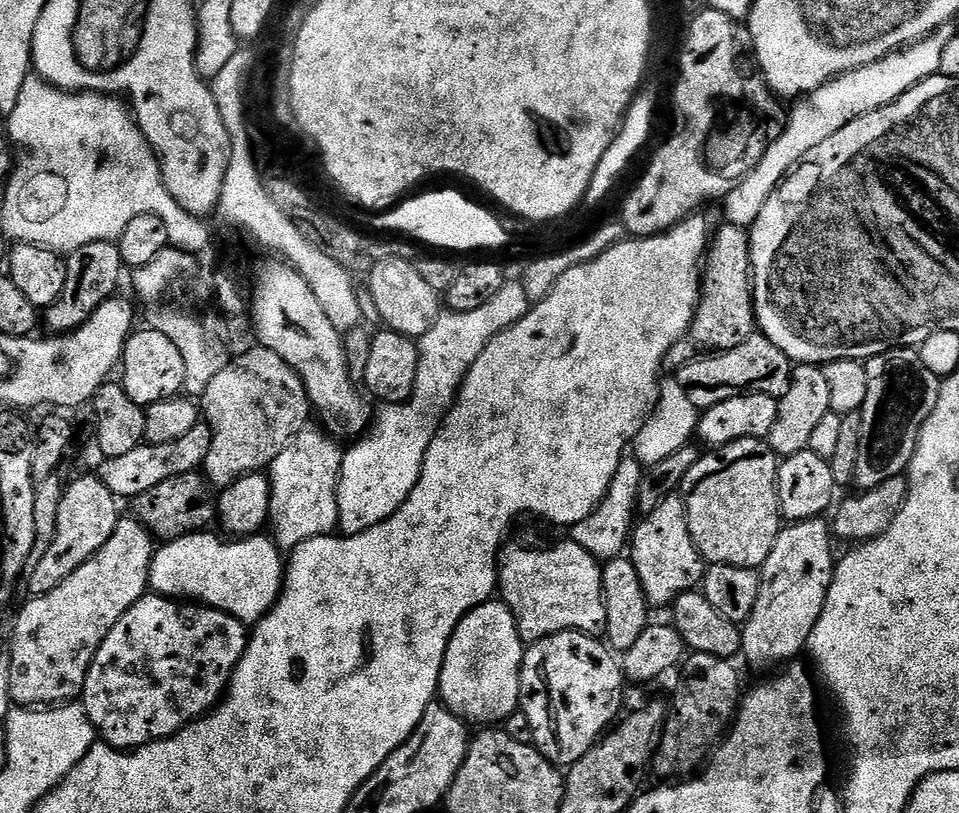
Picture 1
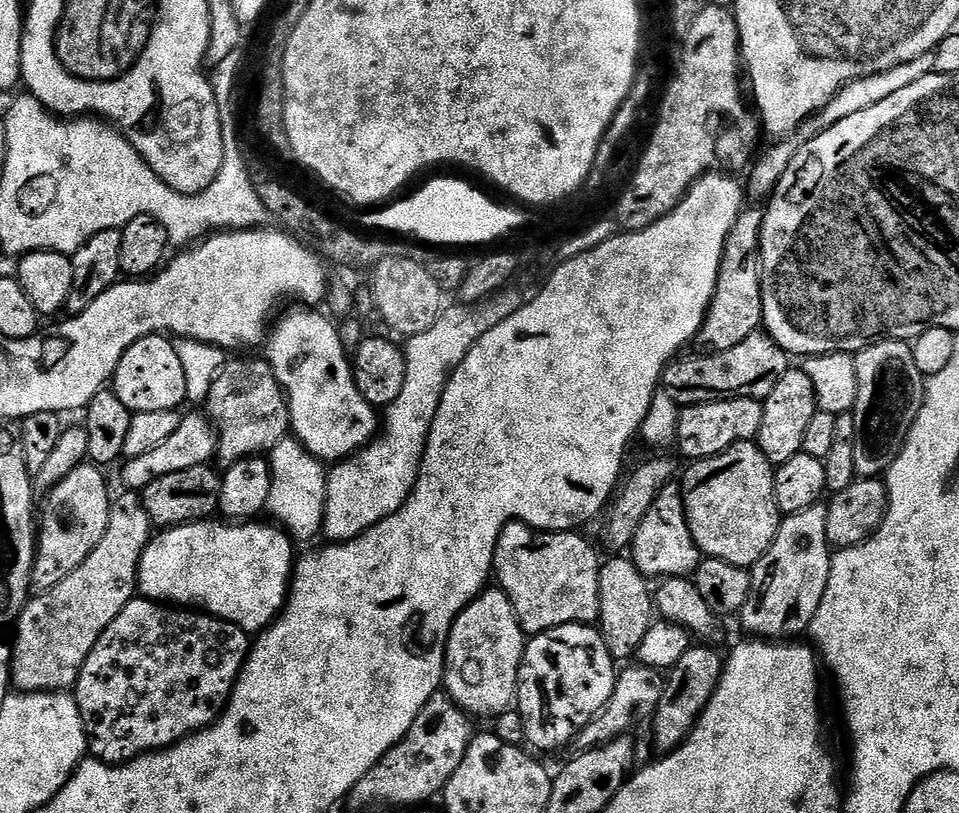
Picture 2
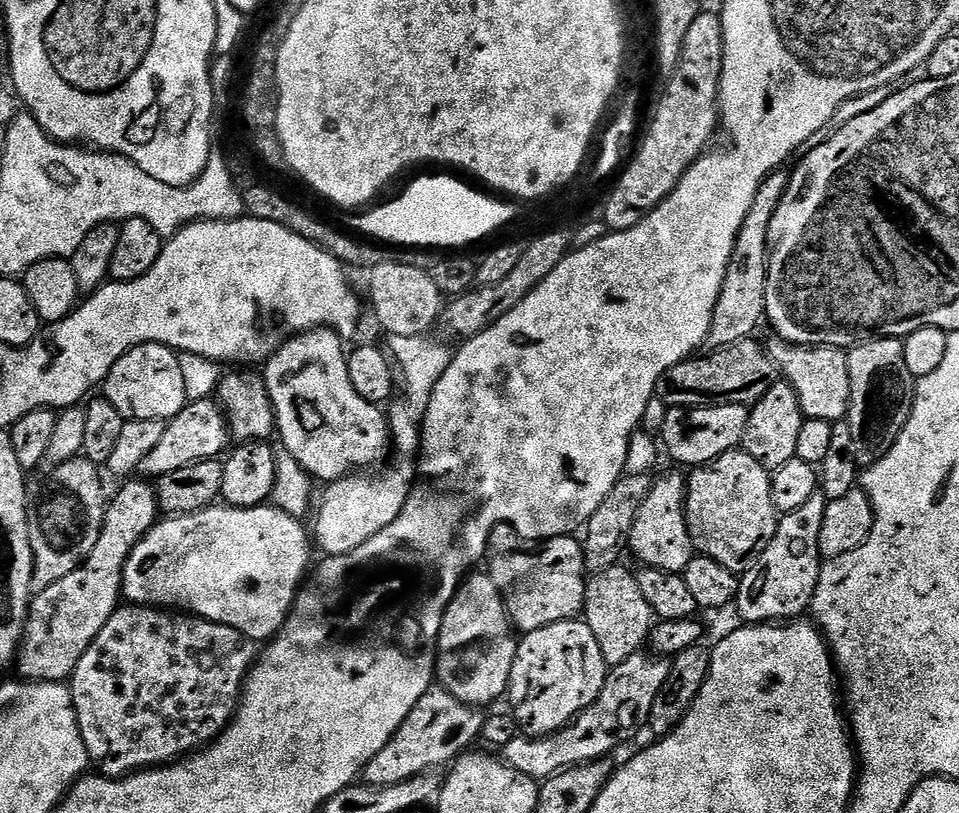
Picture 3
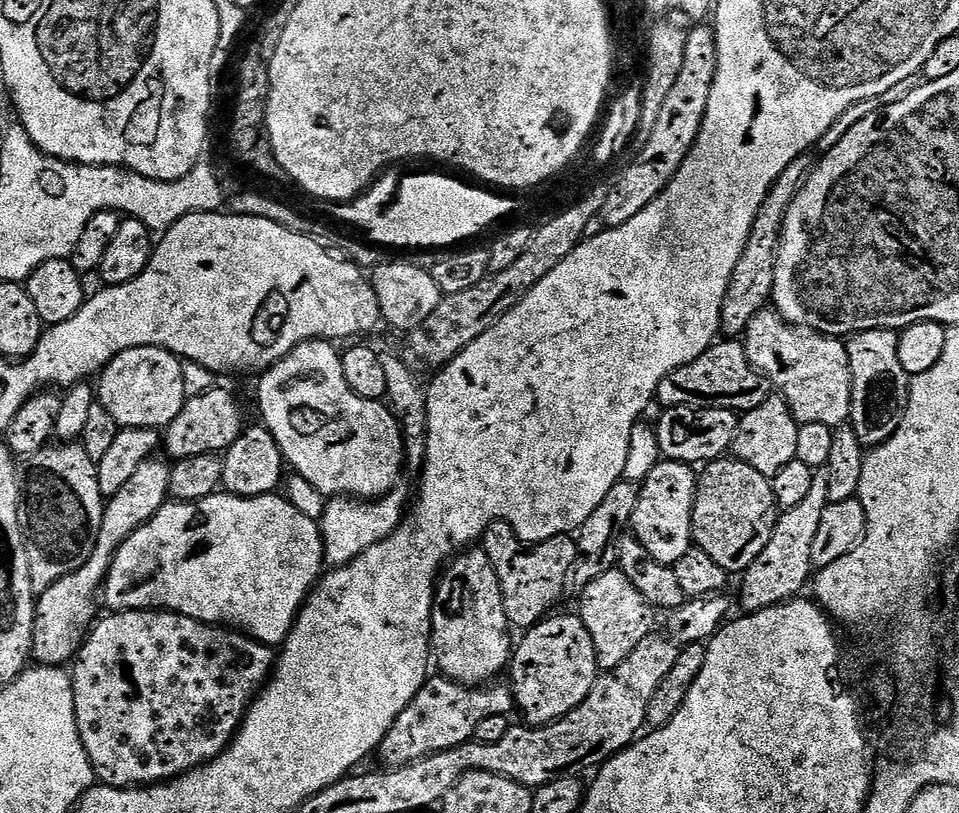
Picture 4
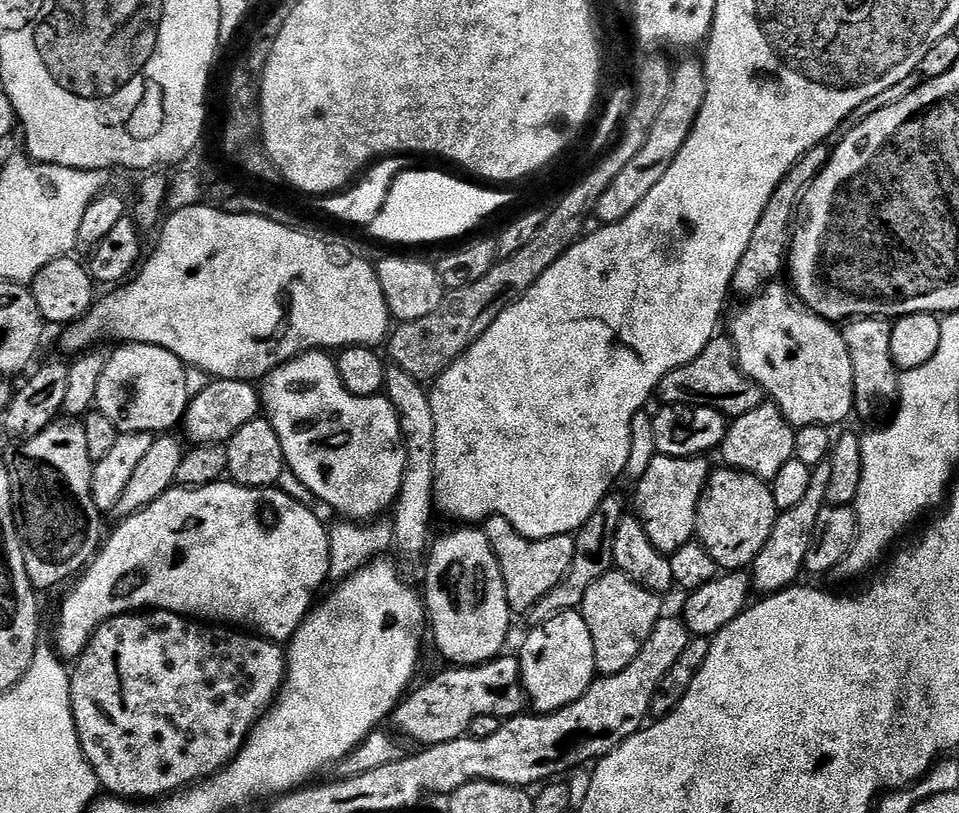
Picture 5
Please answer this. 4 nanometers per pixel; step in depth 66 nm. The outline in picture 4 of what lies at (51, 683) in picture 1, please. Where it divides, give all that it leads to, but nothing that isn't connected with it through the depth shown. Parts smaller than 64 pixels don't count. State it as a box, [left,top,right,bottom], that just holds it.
[32,459,172,666]

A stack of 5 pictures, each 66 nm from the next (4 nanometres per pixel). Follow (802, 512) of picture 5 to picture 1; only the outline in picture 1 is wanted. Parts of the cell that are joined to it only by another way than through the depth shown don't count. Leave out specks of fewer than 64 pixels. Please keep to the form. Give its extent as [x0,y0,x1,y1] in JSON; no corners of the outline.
[742,519,834,668]

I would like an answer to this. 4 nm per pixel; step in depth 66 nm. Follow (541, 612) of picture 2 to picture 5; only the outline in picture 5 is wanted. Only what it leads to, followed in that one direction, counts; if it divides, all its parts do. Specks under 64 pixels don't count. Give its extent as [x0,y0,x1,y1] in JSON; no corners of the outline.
[482,516,576,614]

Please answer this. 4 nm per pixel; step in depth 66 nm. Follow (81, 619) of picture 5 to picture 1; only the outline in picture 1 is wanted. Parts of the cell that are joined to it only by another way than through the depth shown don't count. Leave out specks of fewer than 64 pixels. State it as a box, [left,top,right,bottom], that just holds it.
[151,530,285,626]

